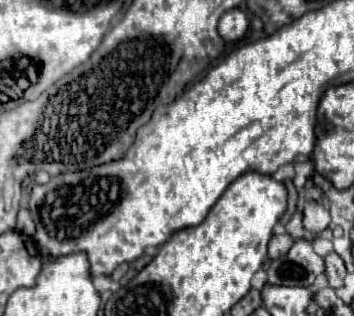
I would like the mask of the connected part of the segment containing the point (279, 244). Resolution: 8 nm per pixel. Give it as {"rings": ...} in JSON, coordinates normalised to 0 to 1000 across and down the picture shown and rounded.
{"rings":[[[802,737],[802,744],[774,744],[774,750],[763,756],[763,769],[757,769],[757,813],[763,813],[763,820],[780,820],[780,813],[814,801],[814,788],[825,782],[825,769],[831,769],[831,756],[825,756],[814,737]]]}

